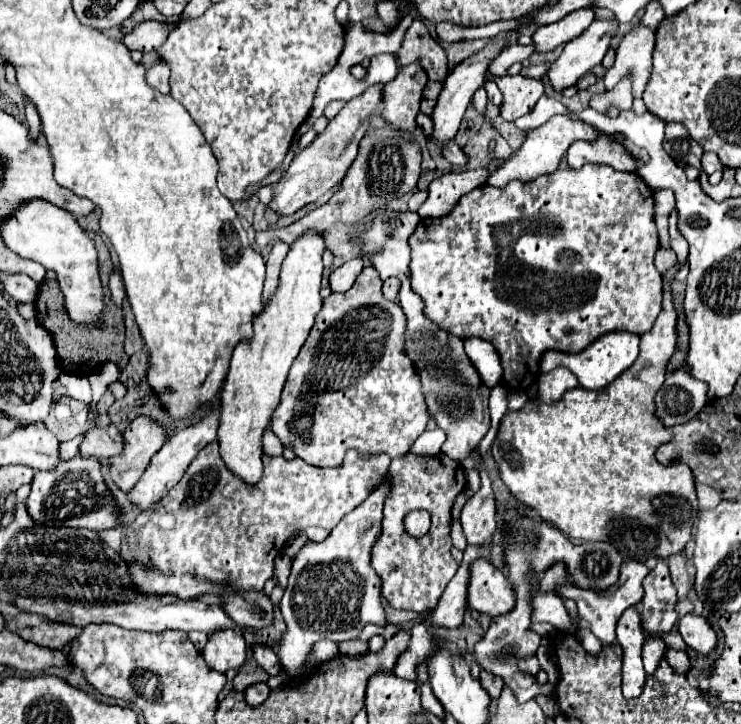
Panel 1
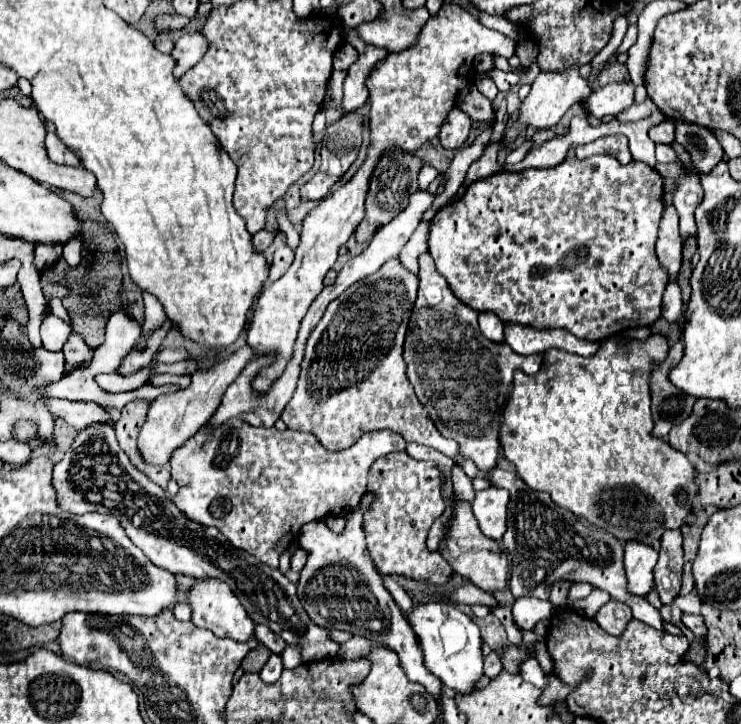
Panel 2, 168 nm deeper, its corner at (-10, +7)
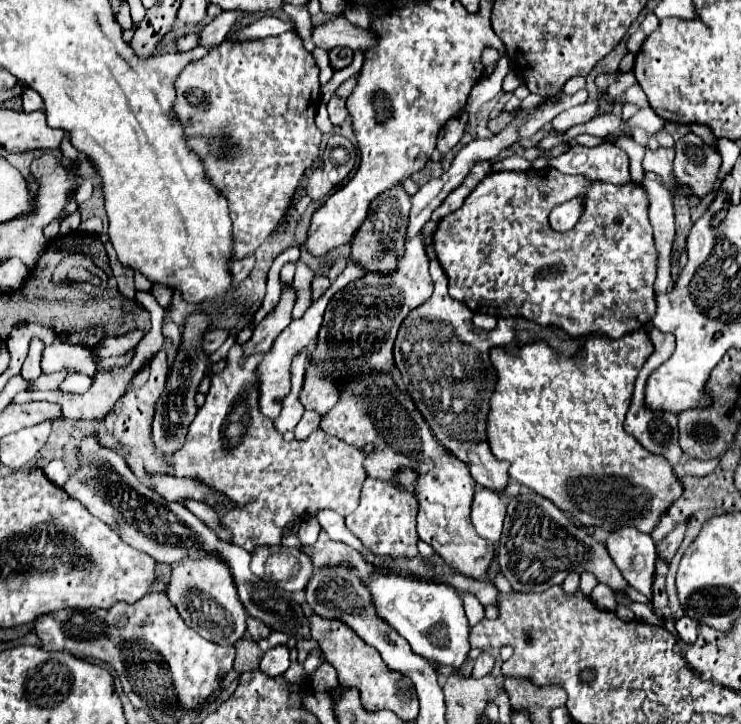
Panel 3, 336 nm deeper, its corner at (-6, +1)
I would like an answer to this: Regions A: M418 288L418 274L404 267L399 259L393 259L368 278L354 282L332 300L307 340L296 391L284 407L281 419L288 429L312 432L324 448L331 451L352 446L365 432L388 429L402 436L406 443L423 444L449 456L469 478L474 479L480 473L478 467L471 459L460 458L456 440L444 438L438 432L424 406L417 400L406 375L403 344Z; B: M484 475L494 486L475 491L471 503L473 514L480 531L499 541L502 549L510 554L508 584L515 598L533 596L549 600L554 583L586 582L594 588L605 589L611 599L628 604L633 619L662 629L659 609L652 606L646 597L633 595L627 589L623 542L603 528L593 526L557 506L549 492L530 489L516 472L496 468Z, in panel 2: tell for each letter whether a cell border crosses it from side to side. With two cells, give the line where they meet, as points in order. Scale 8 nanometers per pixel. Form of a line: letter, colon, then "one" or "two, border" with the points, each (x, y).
A: one
B: two, border (494, 486), (503, 487), (508, 492), (506, 529), (500, 542)

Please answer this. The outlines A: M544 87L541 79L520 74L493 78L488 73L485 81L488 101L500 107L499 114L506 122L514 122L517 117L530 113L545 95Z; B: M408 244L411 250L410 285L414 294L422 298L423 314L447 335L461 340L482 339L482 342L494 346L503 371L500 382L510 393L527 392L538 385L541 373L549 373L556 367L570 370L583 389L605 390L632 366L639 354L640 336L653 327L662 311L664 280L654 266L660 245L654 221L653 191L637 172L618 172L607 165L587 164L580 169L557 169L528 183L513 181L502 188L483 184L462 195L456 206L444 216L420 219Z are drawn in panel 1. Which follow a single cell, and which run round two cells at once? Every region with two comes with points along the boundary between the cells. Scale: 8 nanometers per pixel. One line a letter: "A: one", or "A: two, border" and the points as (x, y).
A: two, border (487, 80), (491, 79), (501, 92), (502, 101), (500, 107)
B: two, border (639, 336), (627, 330), (612, 330), (578, 352), (550, 349), (541, 357), (541, 372)

